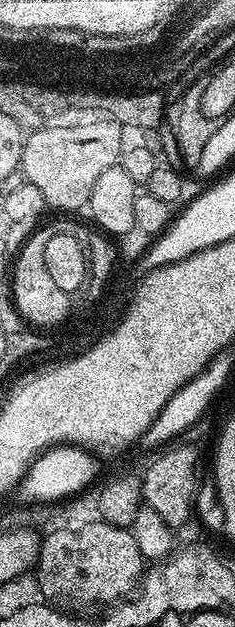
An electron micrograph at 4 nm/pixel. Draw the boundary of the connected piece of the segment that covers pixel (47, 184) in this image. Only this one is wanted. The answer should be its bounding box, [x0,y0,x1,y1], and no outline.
[20,123,123,210]

